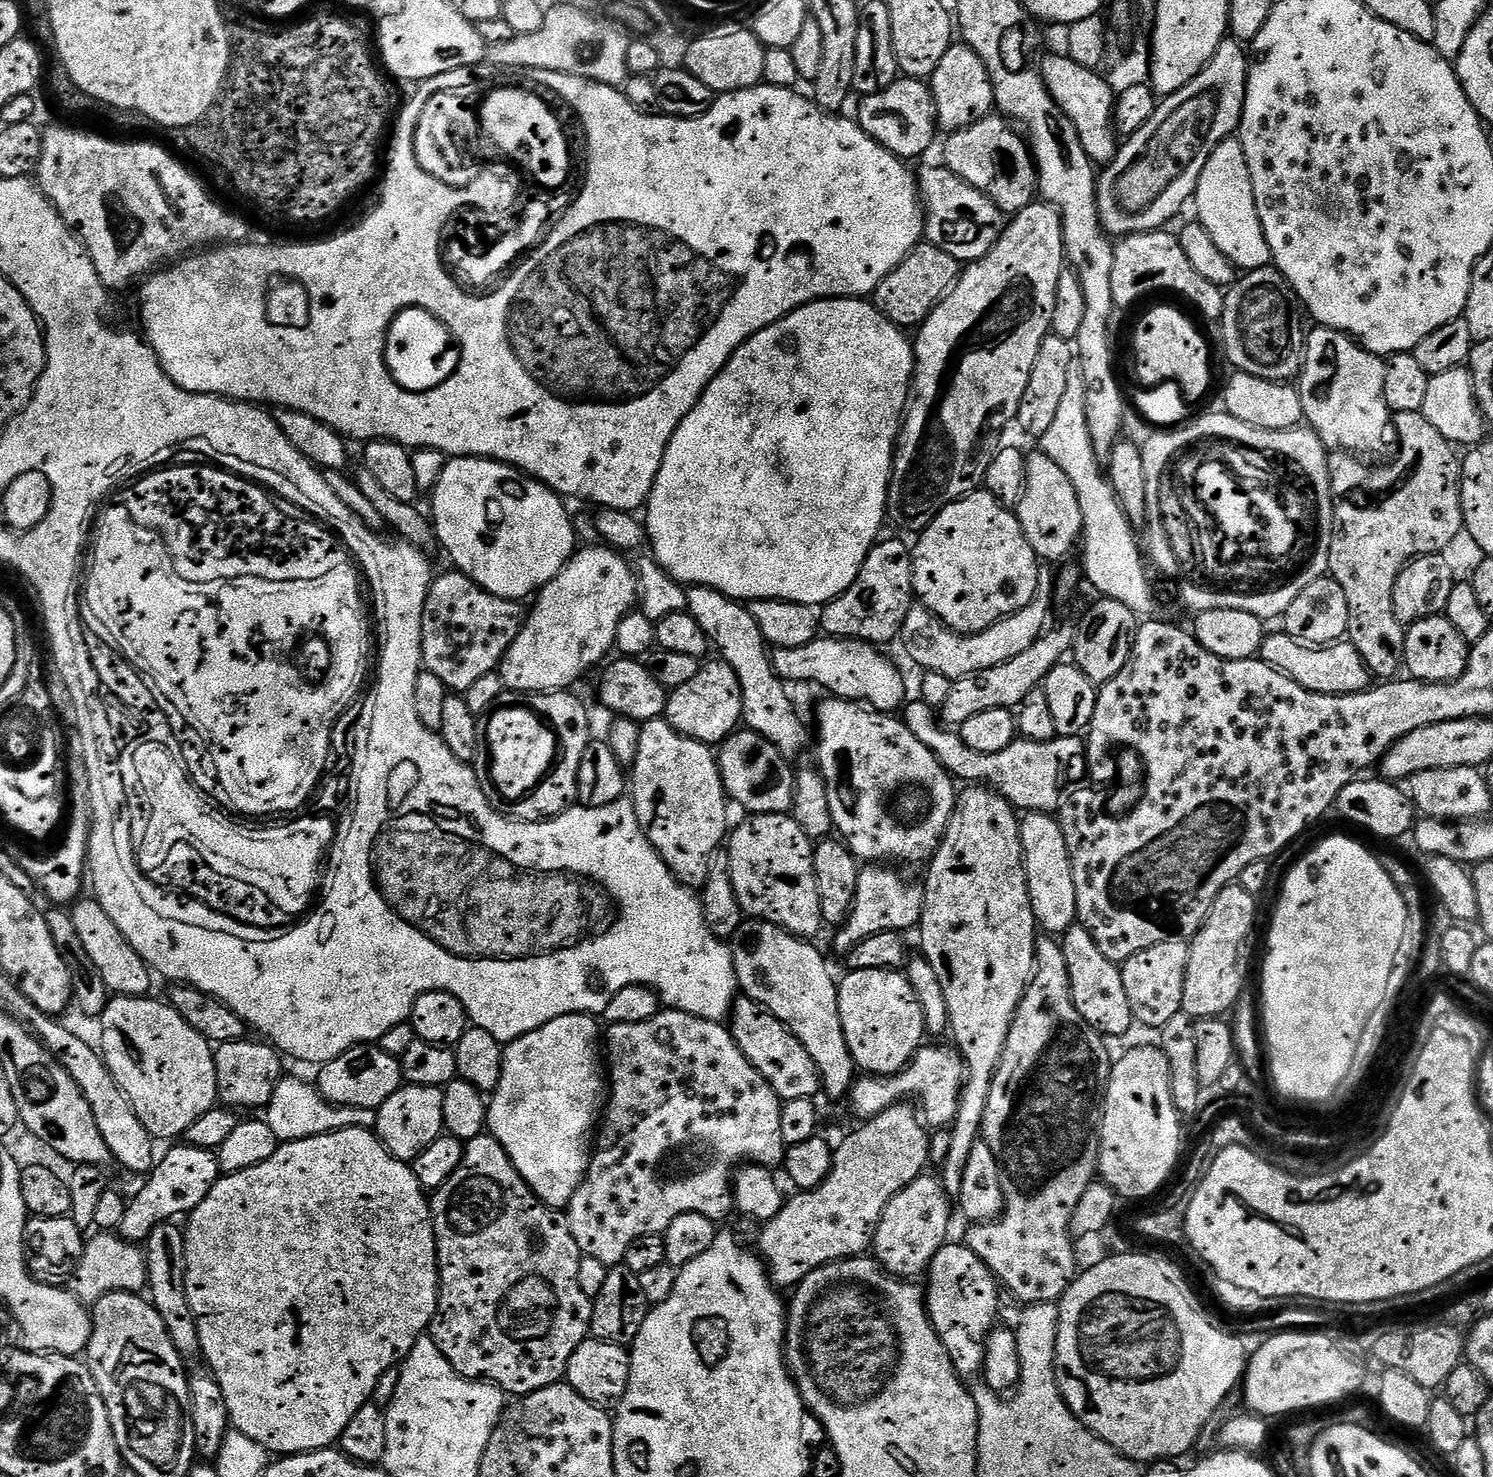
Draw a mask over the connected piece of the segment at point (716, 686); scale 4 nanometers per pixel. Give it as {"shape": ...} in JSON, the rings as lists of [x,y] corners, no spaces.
{"shape":[[[712,659],[701,663],[698,674],[694,674],[691,682],[685,682],[668,692],[664,716],[669,726],[686,738],[709,746],[720,746],[741,727],[744,719],[742,686],[738,682],[738,674],[725,660]]]}

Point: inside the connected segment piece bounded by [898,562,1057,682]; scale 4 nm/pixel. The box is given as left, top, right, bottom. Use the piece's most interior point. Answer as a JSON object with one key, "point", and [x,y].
{"point":[934,647]}

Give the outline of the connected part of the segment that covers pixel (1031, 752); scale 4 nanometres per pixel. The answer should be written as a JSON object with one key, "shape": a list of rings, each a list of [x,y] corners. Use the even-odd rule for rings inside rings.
{"shape":[[[919,698],[913,700],[913,704],[908,702],[903,705],[904,725],[910,734],[914,734],[914,738],[918,738],[918,742],[925,744],[936,755],[949,776],[960,782],[968,780],[964,782],[972,786],[987,786],[1006,797],[1017,810],[1052,814],[1059,809],[1065,795],[1064,771],[1086,752],[1085,741],[1080,736],[1057,736],[1050,742],[1018,738],[1006,746],[1006,750],[998,750],[998,754],[978,754],[978,750],[970,750],[970,746],[962,742],[959,731],[938,723],[937,709]]]}

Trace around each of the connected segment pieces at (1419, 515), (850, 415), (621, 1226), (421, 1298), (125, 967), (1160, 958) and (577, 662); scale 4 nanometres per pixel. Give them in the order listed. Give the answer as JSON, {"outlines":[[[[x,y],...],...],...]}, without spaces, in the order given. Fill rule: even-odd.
{"outlines":[[[[1397,412],[1394,416],[1394,423],[1396,433],[1400,438],[1400,449],[1395,459],[1389,463],[1393,464],[1385,470],[1384,476],[1379,476],[1372,468],[1367,468],[1367,466],[1360,461],[1363,459],[1357,458],[1355,455],[1343,450],[1337,451],[1330,460],[1332,490],[1336,495],[1334,500],[1336,505],[1336,530],[1332,537],[1328,572],[1332,579],[1338,582],[1338,586],[1342,586],[1342,590],[1346,590],[1346,606],[1350,606],[1350,622],[1348,623],[1347,639],[1356,647],[1360,656],[1363,657],[1364,664],[1367,665],[1369,671],[1378,678],[1399,677],[1404,668],[1404,634],[1406,628],[1394,614],[1394,582],[1398,582],[1398,574],[1402,574],[1404,567],[1418,556],[1434,556],[1448,550],[1444,548],[1450,547],[1464,532],[1462,490],[1460,489],[1462,460],[1459,455],[1456,457],[1457,449],[1449,444],[1446,438],[1442,438],[1442,434],[1438,434],[1438,430],[1434,430],[1434,426],[1430,426],[1430,422],[1426,422],[1423,412]]],[[[837,298],[837,299],[834,299],[834,300],[816,300],[816,301],[815,301],[815,302],[814,302],[814,303],[812,303],[812,304],[803,304],[803,305],[802,305],[802,307],[801,307],[801,308],[796,308],[796,309],[794,309],[794,311],[793,311],[793,312],[791,312],[791,313],[790,313],[790,315],[789,315],[789,316],[784,316],[784,317],[783,317],[783,318],[781,318],[781,319],[780,319],[780,320],[779,320],[779,321],[778,321],[778,322],[774,322],[774,323],[773,323],[773,324],[771,324],[771,325],[770,325],[770,326],[766,326],[766,327],[765,327],[765,328],[763,328],[763,329],[762,329],[762,330],[758,330],[758,334],[754,334],[754,335],[753,335],[753,336],[751,336],[751,337],[750,337],[750,338],[749,338],[749,340],[747,340],[747,342],[746,342],[746,343],[744,343],[744,344],[743,344],[743,345],[742,345],[742,346],[738,346],[738,350],[737,350],[737,351],[736,351],[736,353],[735,353],[735,354],[733,354],[733,356],[732,356],[732,357],[731,357],[731,358],[730,358],[730,362],[726,362],[726,366],[725,366],[725,367],[724,367],[724,368],[723,368],[723,369],[722,369],[722,370],[721,370],[721,372],[719,372],[719,374],[717,374],[717,376],[716,376],[716,377],[715,377],[715,378],[713,378],[713,379],[712,379],[712,381],[710,381],[710,383],[709,383],[709,384],[708,384],[708,389],[706,389],[706,391],[704,391],[704,393],[703,393],[703,394],[702,394],[702,398],[701,398],[701,399],[700,399],[700,400],[699,400],[699,401],[698,401],[698,402],[697,402],[697,403],[696,403],[696,404],[695,404],[695,406],[693,406],[693,407],[692,407],[692,409],[691,409],[691,410],[690,410],[690,414],[686,414],[686,418],[682,418],[682,422],[681,422],[681,423],[680,423],[680,425],[679,425],[679,426],[678,426],[678,430],[674,430],[674,434],[673,434],[673,435],[672,435],[672,437],[671,437],[671,438],[670,438],[670,442],[669,442],[669,443],[668,443],[668,445],[667,445],[667,446],[666,446],[666,454],[665,454],[665,455],[664,455],[664,457],[663,457],[663,458],[662,458],[662,466],[661,466],[661,467],[660,467],[660,469],[659,469],[659,470],[658,470],[658,478],[657,478],[657,479],[656,479],[656,481],[655,481],[655,482],[654,482],[654,486],[653,486],[653,487],[652,487],[652,493],[651,493],[651,494],[650,494],[650,495],[649,495],[649,496],[648,496],[648,503],[647,503],[647,505],[646,505],[646,513],[647,513],[647,512],[648,512],[648,520],[647,520],[647,516],[646,516],[646,536],[647,536],[647,539],[648,539],[648,540],[649,540],[649,541],[650,541],[650,548],[651,548],[651,544],[652,544],[652,551],[650,551],[650,552],[651,552],[651,555],[652,555],[652,556],[653,556],[653,557],[654,557],[654,559],[655,559],[655,560],[656,560],[656,561],[657,561],[657,563],[659,563],[659,564],[660,564],[660,565],[661,565],[661,567],[663,567],[663,568],[664,568],[664,569],[665,569],[665,571],[667,571],[667,572],[668,572],[668,574],[669,574],[669,575],[670,575],[670,576],[671,576],[671,577],[672,577],[672,578],[673,578],[673,579],[675,579],[675,580],[676,580],[676,581],[677,581],[677,583],[679,583],[679,584],[680,584],[680,585],[683,585],[683,586],[695,586],[695,587],[697,587],[697,588],[713,588],[713,589],[714,589],[714,590],[718,590],[718,591],[719,591],[719,592],[721,592],[721,593],[722,593],[722,594],[726,594],[726,595],[727,595],[727,596],[731,596],[731,597],[732,597],[732,599],[733,599],[733,600],[738,600],[738,601],[741,601],[741,602],[751,602],[751,601],[753,601],[753,600],[789,600],[789,601],[790,601],[790,602],[794,602],[794,603],[795,603],[795,604],[810,604],[810,605],[813,605],[813,606],[823,606],[823,605],[825,605],[825,604],[827,604],[827,603],[828,603],[828,601],[829,601],[829,600],[833,600],[833,598],[834,598],[834,597],[836,597],[836,596],[841,596],[841,594],[842,594],[842,593],[844,593],[844,591],[845,591],[845,590],[846,590],[846,589],[848,589],[848,588],[849,588],[849,586],[850,586],[850,585],[852,585],[852,583],[853,583],[853,582],[854,582],[854,578],[858,578],[858,574],[859,574],[859,573],[860,573],[860,571],[861,571],[861,570],[862,570],[862,566],[863,566],[863,565],[864,565],[864,563],[865,563],[865,562],[866,562],[866,558],[867,558],[867,557],[868,557],[868,552],[869,552],[869,551],[870,551],[870,549],[871,549],[871,548],[872,548],[872,545],[873,545],[873,544],[875,544],[875,543],[877,543],[877,541],[879,541],[879,540],[880,540],[880,539],[881,539],[881,536],[882,536],[882,533],[880,533],[880,527],[882,527],[882,526],[883,526],[883,524],[886,524],[886,513],[887,513],[887,511],[888,511],[888,483],[890,483],[890,481],[892,481],[892,462],[893,462],[893,460],[895,460],[895,459],[896,459],[896,446],[897,446],[897,443],[898,443],[898,441],[899,441],[899,439],[900,439],[900,430],[901,430],[901,428],[903,428],[903,427],[904,427],[904,414],[905,414],[905,412],[907,412],[907,410],[908,410],[908,405],[909,405],[909,403],[910,403],[910,393],[911,393],[911,392],[912,392],[912,391],[913,391],[913,388],[914,388],[914,377],[915,377],[915,374],[916,374],[916,354],[915,354],[915,351],[914,351],[914,344],[913,344],[913,341],[912,341],[912,340],[911,340],[911,339],[909,339],[909,337],[908,337],[908,340],[907,340],[907,338],[906,338],[906,337],[904,337],[904,336],[907,336],[907,335],[905,335],[905,333],[904,333],[904,332],[903,332],[903,331],[901,331],[901,329],[899,329],[899,328],[897,328],[897,327],[896,327],[896,325],[895,325],[895,324],[891,324],[891,322],[890,322],[890,321],[889,321],[889,320],[887,320],[887,319],[886,319],[886,317],[885,317],[885,316],[884,316],[884,315],[882,315],[882,313],[881,313],[881,312],[880,312],[880,311],[879,311],[879,310],[878,310],[878,309],[877,309],[877,308],[876,308],[876,306],[875,306],[875,303],[872,303],[872,302],[869,302],[869,301],[868,301],[868,300],[867,300],[867,299],[864,299],[864,298]]],[[[662,1010],[646,1022],[608,1024],[606,1028],[606,1068],[610,1073],[610,1099],[607,1101],[606,1111],[602,1116],[602,1127],[599,1129],[598,1139],[594,1144],[588,1173],[584,1176],[584,1180],[578,1186],[574,1198],[566,1209],[568,1225],[574,1234],[574,1242],[578,1242],[583,1255],[598,1258],[598,1262],[609,1266],[620,1266],[623,1265],[626,1250],[630,1250],[630,1242],[634,1242],[634,1238],[642,1238],[646,1234],[661,1235],[670,1226],[670,1222],[678,1218],[678,1214],[697,1212],[711,1220],[723,1222],[728,1215],[733,1215],[734,1212],[732,1185],[738,1167],[750,1161],[771,1168],[783,1163],[786,1145],[782,1138],[781,1128],[782,1101],[773,1087],[766,1082],[765,1076],[742,1054],[741,1048],[731,1034],[731,1029],[721,1021],[707,1020],[701,1016],[675,1010]]],[[[343,1128],[337,1132],[327,1132],[314,1138],[289,1140],[281,1143],[276,1152],[270,1154],[270,1158],[266,1162],[262,1162],[258,1166],[250,1166],[250,1170],[221,1175],[214,1190],[210,1190],[210,1194],[206,1194],[202,1206],[195,1208],[187,1217],[184,1237],[186,1238],[186,1298],[190,1298],[190,1310],[194,1310],[198,1322],[198,1338],[203,1359],[208,1359],[207,1367],[215,1376],[222,1394],[225,1395],[231,1427],[237,1432],[246,1434],[246,1438],[254,1438],[254,1442],[266,1446],[269,1453],[272,1454],[294,1456],[302,1452],[319,1452],[331,1449],[339,1441],[342,1430],[346,1430],[350,1418],[354,1418],[354,1414],[358,1414],[358,1410],[362,1410],[362,1406],[373,1399],[372,1391],[379,1386],[384,1372],[390,1371],[392,1367],[393,1371],[404,1357],[410,1354],[410,1350],[419,1342],[421,1336],[431,1329],[432,1319],[436,1316],[436,1307],[440,1301],[440,1265],[436,1263],[436,1231],[432,1225],[432,1206],[429,1197],[426,1195],[426,1189],[418,1182],[413,1165],[394,1158],[390,1154],[390,1150],[381,1142],[380,1137],[370,1128]]],[[[81,898],[71,905],[70,911],[74,918],[74,927],[78,929],[78,938],[82,938],[82,946],[86,946],[86,954],[90,954],[90,959],[94,966],[98,966],[98,974],[102,974],[102,982],[106,982],[109,993],[116,996],[143,996],[147,997],[152,988],[154,973],[148,964],[126,942],[126,934],[114,926],[114,921],[106,910],[94,898]]],[[[1170,938],[1142,950],[1130,959],[1123,961],[1120,973],[1122,984],[1126,986],[1126,996],[1130,998],[1133,1021],[1137,1025],[1159,1030],[1182,1010],[1182,990],[1186,986],[1186,972],[1191,947],[1189,941]]],[[[584,546],[569,560],[560,573],[535,593],[536,605],[524,617],[518,638],[510,646],[498,669],[504,687],[512,694],[535,694],[568,690],[576,684],[604,655],[616,647],[618,624],[638,604],[637,573],[623,555],[607,546]]]]}

